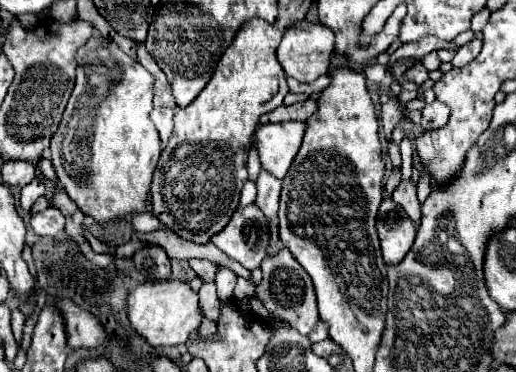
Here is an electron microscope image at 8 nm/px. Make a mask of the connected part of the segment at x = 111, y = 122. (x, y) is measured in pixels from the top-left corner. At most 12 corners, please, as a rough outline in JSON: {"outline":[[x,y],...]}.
{"outline":[[98,32],[50,140],[98,224],[150,208],[152,74]]}

